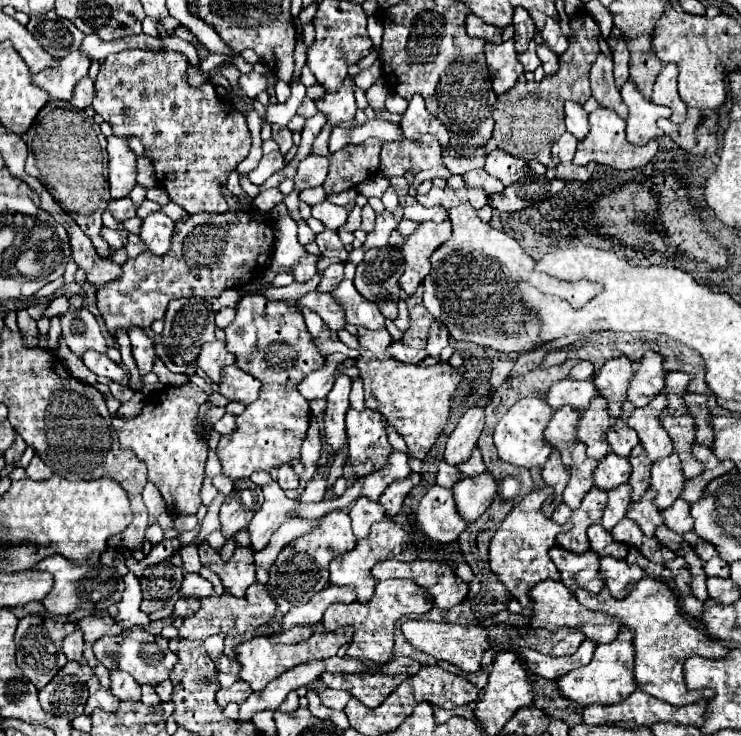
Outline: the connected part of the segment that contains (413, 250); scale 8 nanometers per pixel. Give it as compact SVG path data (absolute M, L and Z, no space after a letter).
M450 219L442 223L420 223L418 229L404 241L400 253L404 257L404 273L400 277L400 289L406 295L412 295L428 275L428 259L440 243L450 237Z

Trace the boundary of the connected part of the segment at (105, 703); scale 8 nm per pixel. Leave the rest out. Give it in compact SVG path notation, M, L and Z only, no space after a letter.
M92 677L88 681L88 693L90 693L90 697L88 697L88 703L84 709L86 715L90 715L96 707L100 707L104 711L116 711L116 707L120 705L120 699L116 699L116 695L112 695L110 689L102 687L96 677Z

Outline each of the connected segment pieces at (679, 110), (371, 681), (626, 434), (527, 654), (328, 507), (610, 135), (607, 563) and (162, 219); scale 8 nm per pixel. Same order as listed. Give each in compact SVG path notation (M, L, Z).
M672 63L664 65L660 75L656 77L654 91L652 91L652 101L672 109L672 117L670 117L672 123L682 123L684 115L686 115L686 105L684 105L684 101L678 95L676 77L678 77L676 65L672 65Z
M324 673L322 681L330 689L344 689L374 709L406 679L408 675L384 675L384 673Z
M626 413L624 417L620 419L614 419L612 421L612 427L608 429L606 433L606 439L608 439L608 445L610 445L610 451L614 451L616 455L620 457L628 457L632 447L638 445L638 435L626 425L626 417L630 413Z
M584 639L580 649L576 653L568 655L568 657L566 655L564 657L552 657L552 655L538 653L534 649L520 649L520 657L524 659L526 667L532 673L536 673L536 675L540 675L544 679L558 679L560 675L566 675L572 669L586 665L592 659L594 647L596 647L596 643Z
M358 477L358 479L354 481L354 485L352 485L342 497L336 497L336 499L324 499L324 501L320 501L320 503L300 503L300 501L294 501L294 499L286 497L284 489L280 489L278 483L264 485L264 487L262 487L262 493L264 493L264 505L262 505L262 509L254 515L254 519L252 519L250 525L248 525L252 549L254 549L254 551L264 549L264 547L268 545L272 533L274 533L284 521L288 521L288 519L292 519L292 517L312 519L312 521L314 521L314 519L320 519L322 515L326 515L328 511L334 511L334 509L348 509L348 507L354 503L354 499L360 497L360 491L362 491L362 487L364 487L364 479L366 479L366 477Z
M598 107L596 111L590 113L590 133L578 141L578 149L576 149L576 155L574 155L574 163L576 165L586 165L590 161L594 163L602 163L602 165L610 165L614 169L634 169L634 167L644 167L658 151L658 141L652 139L648 141L646 145L642 147L636 147L632 143L628 143L626 139L626 121L620 119L612 109L606 109L606 107Z
M602 557L600 575L604 577L604 585L612 593L612 597L622 599L622 595L626 595L628 589L632 589L634 583L644 577L644 571L638 565L628 565L626 561Z
M156 211L144 219L140 237L152 253L164 255L170 249L172 233L174 233L172 219L168 215L164 215L162 211Z

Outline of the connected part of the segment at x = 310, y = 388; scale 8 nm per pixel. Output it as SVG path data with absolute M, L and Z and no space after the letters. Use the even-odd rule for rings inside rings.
M332 353L332 355L328 355L326 365L324 365L322 369L318 369L318 371L314 371L312 375L306 375L306 377L302 379L302 383L300 383L300 393L302 393L308 401L312 401L312 399L324 399L324 397L330 393L332 385L334 385L334 371L336 371L336 367L338 367L340 363L344 363L346 359L348 359L348 357L342 355L342 353Z

